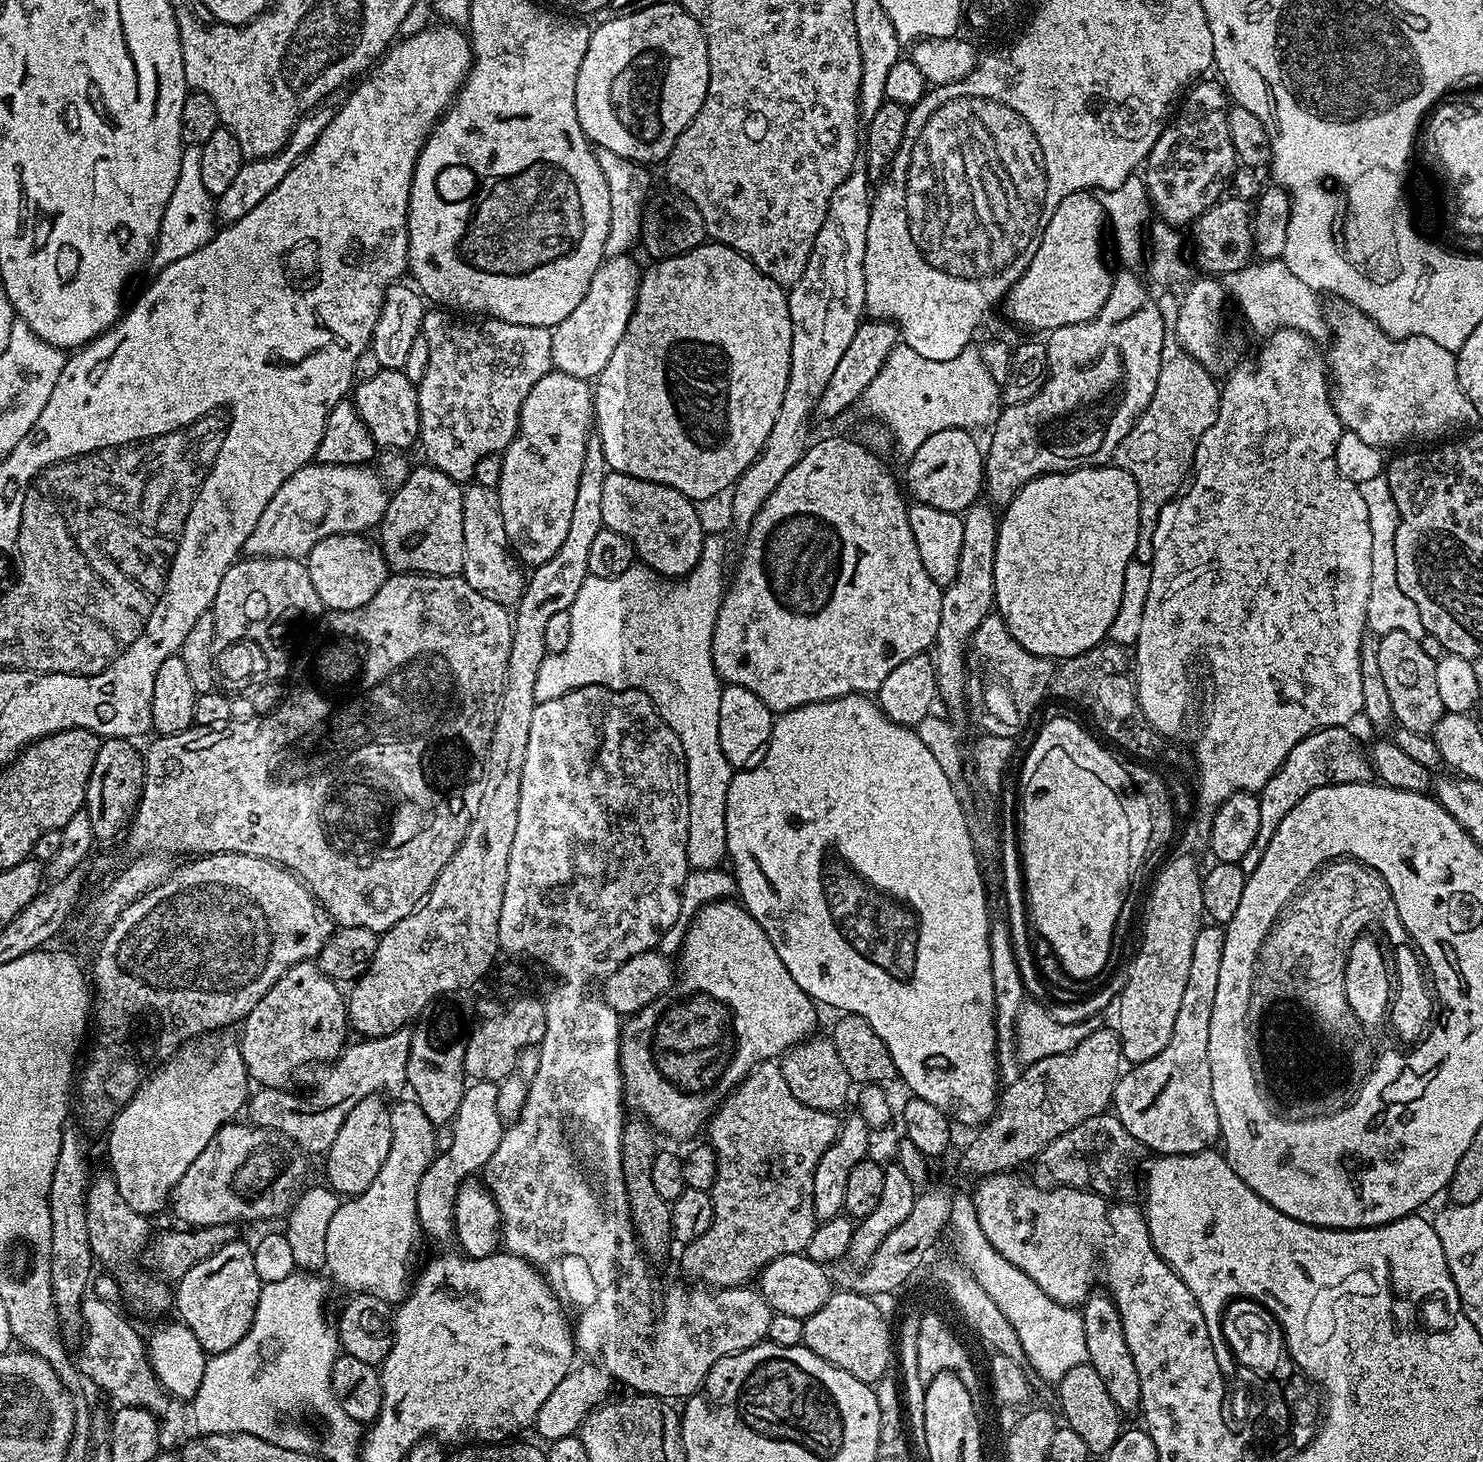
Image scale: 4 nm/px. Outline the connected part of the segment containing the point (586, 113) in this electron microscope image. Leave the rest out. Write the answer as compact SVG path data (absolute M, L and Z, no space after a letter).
M662 2L646 10L616 14L605 24L592 28L586 58L578 70L576 109L584 135L596 148L614 150L622 158L651 165L651 160L667 161L674 142L698 114L708 93L708 42L699 22L679 3Z

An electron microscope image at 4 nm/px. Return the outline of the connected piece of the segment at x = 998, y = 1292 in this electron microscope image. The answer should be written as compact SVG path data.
M971 1195L952 1196L951 1231L956 1231L960 1239L960 1252L963 1263L972 1276L994 1298L998 1310L1006 1316L1010 1326L1018 1334L1018 1342L1022 1342L1024 1360L1033 1373L1037 1372L1044 1380L1058 1382L1068 1370L1074 1366L1088 1363L1083 1318L1075 1307L1054 1302L1054 1298L1047 1296L1018 1266L1006 1262L978 1226L978 1214L972 1204Z

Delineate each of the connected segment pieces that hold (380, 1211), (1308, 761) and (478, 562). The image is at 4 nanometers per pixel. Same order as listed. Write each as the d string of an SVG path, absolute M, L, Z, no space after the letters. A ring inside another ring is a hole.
M407 1098L408 1100L400 1100L395 1105L391 1105L390 1125L393 1131L393 1137L390 1143L390 1152L386 1157L386 1162L382 1164L382 1168L378 1171L378 1176L370 1182L364 1193L359 1193L356 1196L345 1199L341 1203L338 1210L334 1210L334 1218L330 1218L330 1226L326 1229L326 1262L324 1268L326 1272L332 1275L331 1283L337 1284L340 1288L345 1288L348 1292L356 1292L352 1294L364 1294L360 1292L381 1292L388 1300L393 1302L399 1301L401 1297L409 1291L410 1280L407 1280L404 1275L412 1268L412 1263L416 1260L416 1247L420 1244L422 1233L420 1231L420 1219L416 1213L416 1191L418 1190L418 1182L422 1182L422 1174L426 1174L426 1170L431 1166L432 1161L438 1155L438 1147L436 1148L436 1132L438 1132L437 1125L430 1122L430 1118L426 1118L426 1110L422 1110L422 1106L417 1104L415 1099Z
M1347 727L1322 728L1318 732L1312 732L1298 746L1286 754L1282 766L1272 775L1270 782L1259 790L1258 811L1258 838L1254 838L1254 846L1246 850L1239 865L1244 873L1249 873L1257 868L1258 862L1262 862L1262 854L1266 846L1270 846L1270 838L1274 838L1274 830L1282 823L1282 818L1306 798L1314 790L1318 790L1327 784L1367 784L1373 779L1372 762L1367 751L1360 749L1360 744L1348 733Z
M470 482L461 489L461 492L463 494L463 570L460 574L474 590L478 590L504 607L513 607L524 593L526 576L525 573L522 574L523 569L509 545L496 489Z

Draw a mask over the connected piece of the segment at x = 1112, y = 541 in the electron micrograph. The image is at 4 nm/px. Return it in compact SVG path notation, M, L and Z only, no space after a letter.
M1115 466L1098 468L1075 468L1072 472L1052 472L1049 476L1040 476L1031 480L1003 509L996 530L996 553L994 554L994 590L996 591L995 611L1004 619L1004 625L1010 634L1030 654L1046 656L1053 662L1063 662L1082 654L1091 648L1099 648L1105 643L1111 623L1118 614L1119 603L1122 599L1123 579L1126 566L1136 554L1138 546L1138 530L1140 529L1140 499L1138 486L1128 472Z

